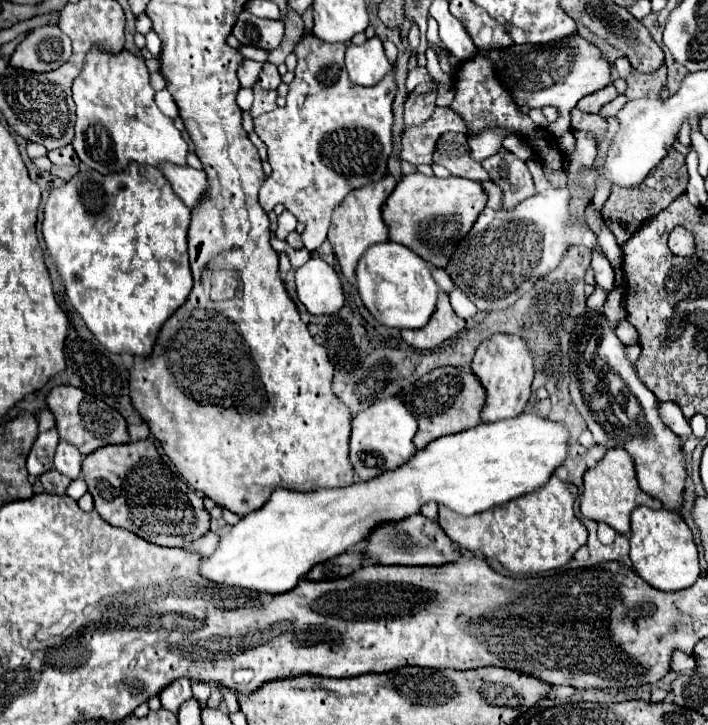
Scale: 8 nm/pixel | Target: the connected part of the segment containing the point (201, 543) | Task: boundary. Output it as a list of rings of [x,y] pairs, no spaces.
[[[208,532],[208,534],[204,534],[200,540],[196,540],[196,544],[192,544],[190,550],[200,552],[202,556],[210,556],[210,554],[216,550],[220,538],[222,538],[222,536],[220,536],[218,532]]]

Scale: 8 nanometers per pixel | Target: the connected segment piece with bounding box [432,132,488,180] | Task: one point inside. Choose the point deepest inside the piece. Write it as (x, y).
(452, 152)

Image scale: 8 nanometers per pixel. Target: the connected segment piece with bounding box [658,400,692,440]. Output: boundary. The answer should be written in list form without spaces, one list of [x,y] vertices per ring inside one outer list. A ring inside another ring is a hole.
[[[658,400],[658,410],[660,410],[660,418],[664,420],[664,424],[666,424],[676,436],[680,436],[682,440],[686,440],[686,438],[692,434],[688,420],[684,418],[682,410],[680,410],[674,402],[660,402],[660,400]]]

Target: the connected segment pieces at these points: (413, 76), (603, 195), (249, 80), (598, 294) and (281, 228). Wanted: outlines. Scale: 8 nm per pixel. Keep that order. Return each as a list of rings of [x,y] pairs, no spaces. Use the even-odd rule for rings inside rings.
[[[416,66],[416,68],[408,74],[408,80],[406,80],[406,94],[410,94],[418,84],[430,82],[430,80],[432,80],[432,76],[428,74],[428,70],[422,68],[422,66]]]
[[[600,177],[598,181],[597,191],[592,199],[592,203],[598,212],[600,213],[604,202],[608,199],[611,192],[611,184],[605,177]]]
[[[242,60],[240,66],[238,66],[238,80],[242,86],[254,86],[258,74],[262,70],[262,62],[256,62],[256,60]]]
[[[595,285],[595,290],[587,298],[586,306],[590,311],[601,312],[606,300],[607,292],[604,292],[598,285]]]
[[[284,210],[280,216],[278,216],[278,228],[276,228],[276,238],[278,240],[286,240],[286,236],[292,232],[292,230],[296,230],[296,218],[294,218],[294,214],[292,212],[288,212],[288,210]]]

